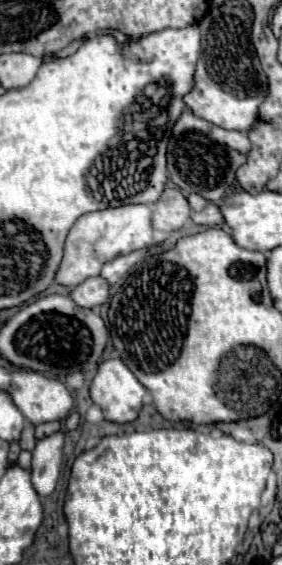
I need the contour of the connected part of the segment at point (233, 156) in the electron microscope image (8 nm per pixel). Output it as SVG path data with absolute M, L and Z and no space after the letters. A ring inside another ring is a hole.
M185 108L177 124L173 126L173 134L169 140L169 150L167 150L169 178L173 180L175 186L183 190L183 194L197 192L209 202L219 204L221 198L225 198L225 194L231 190L235 182L235 172L245 162L249 152L251 152L251 142L247 134L215 126L195 116L193 110Z

